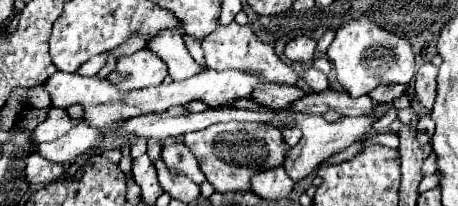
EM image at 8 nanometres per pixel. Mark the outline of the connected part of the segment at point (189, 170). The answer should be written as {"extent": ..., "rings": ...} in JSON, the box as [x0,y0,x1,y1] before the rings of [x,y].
{"extent":[161,135,205,185],"rings":[[[181,135],[177,139],[165,139],[163,143],[163,151],[161,157],[167,163],[169,171],[175,175],[185,175],[191,181],[195,181],[197,185],[201,185],[205,181],[205,175],[201,173],[197,159],[193,157],[193,153],[181,143]]]}

